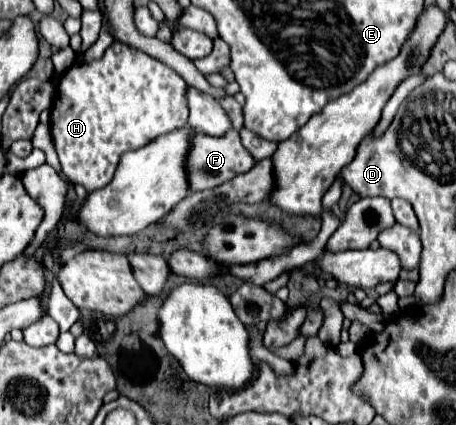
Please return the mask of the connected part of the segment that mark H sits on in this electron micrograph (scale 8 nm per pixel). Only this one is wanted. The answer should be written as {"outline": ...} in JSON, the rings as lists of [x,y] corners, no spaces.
{"outline":[[[113,43],[111,47],[107,47],[101,59],[89,63],[87,61],[73,63],[61,75],[51,105],[51,137],[63,173],[73,183],[83,185],[89,191],[97,191],[105,187],[113,179],[119,159],[125,151],[139,149],[151,143],[155,137],[187,125],[187,117],[189,117],[187,87],[189,85],[175,71],[157,63],[143,51],[135,51],[133,47],[123,47],[123,43]]]}

